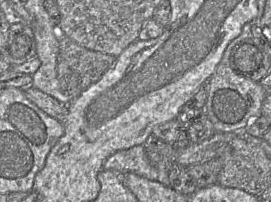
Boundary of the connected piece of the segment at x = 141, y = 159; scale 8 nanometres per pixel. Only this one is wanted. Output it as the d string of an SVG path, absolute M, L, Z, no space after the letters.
M143 145L113 153L105 159L103 168L120 175L132 172L149 180L160 182L165 186L170 186L168 173L160 172L150 164Z

